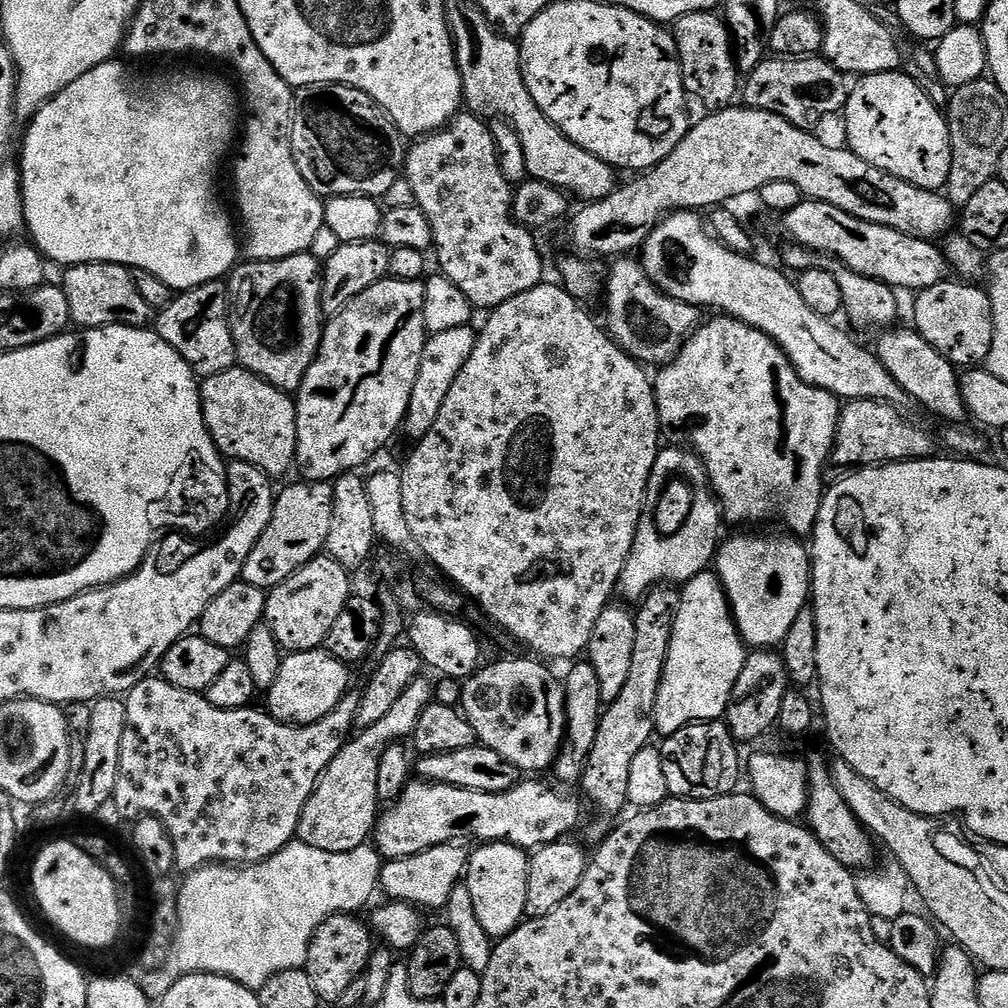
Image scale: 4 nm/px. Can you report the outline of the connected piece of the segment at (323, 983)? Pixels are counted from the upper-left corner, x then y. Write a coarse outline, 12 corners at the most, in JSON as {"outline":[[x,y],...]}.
{"outline":[[356,914],[314,930],[303,969],[325,1005],[368,971],[374,933]]}

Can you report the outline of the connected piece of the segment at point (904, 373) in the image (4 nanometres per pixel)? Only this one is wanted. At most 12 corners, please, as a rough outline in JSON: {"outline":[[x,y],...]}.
{"outline":[[881,331],[876,357],[909,401],[963,425],[961,373],[919,332]]}

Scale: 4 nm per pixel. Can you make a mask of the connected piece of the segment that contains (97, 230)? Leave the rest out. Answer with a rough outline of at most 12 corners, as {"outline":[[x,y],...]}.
{"outline":[[94,66],[27,121],[31,243],[174,290],[242,256],[238,92]]}

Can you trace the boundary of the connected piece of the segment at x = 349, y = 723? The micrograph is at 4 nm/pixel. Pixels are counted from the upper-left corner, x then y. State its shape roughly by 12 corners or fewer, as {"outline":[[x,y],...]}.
{"outline":[[126,694],[112,804],[176,867],[269,860],[356,728]]}

